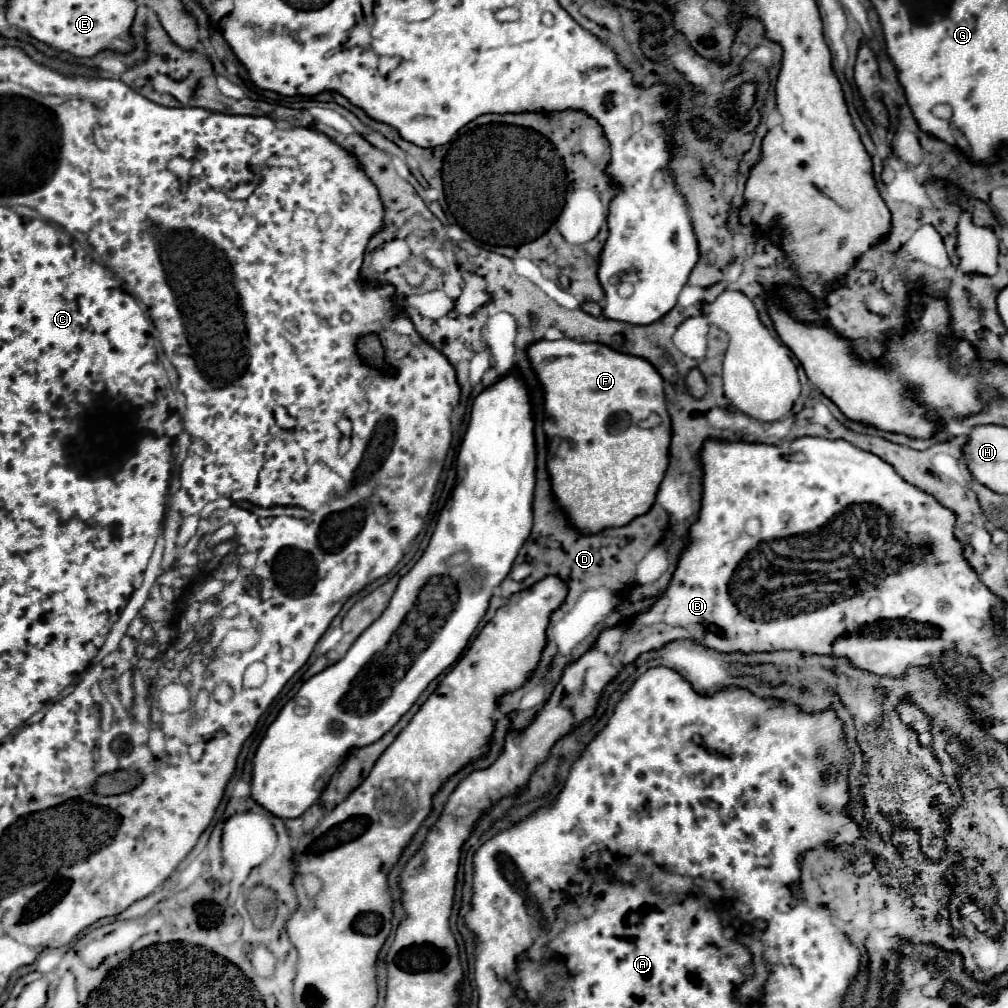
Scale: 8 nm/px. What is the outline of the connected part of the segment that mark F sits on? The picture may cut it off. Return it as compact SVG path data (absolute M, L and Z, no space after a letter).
M570 338L552 342L538 340L528 346L526 354L544 390L548 419L544 426L548 438L546 468L554 498L568 522L582 534L596 534L606 528L624 526L636 516L646 514L654 504L658 486L668 468L670 416L662 398L662 376L644 358L622 354L602 344L576 342Z

